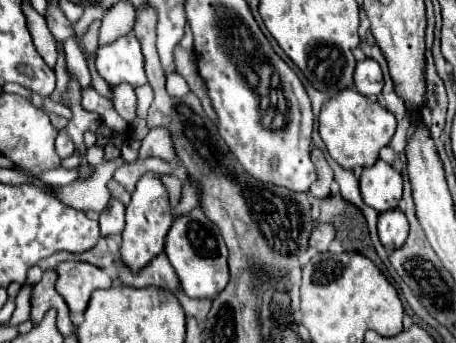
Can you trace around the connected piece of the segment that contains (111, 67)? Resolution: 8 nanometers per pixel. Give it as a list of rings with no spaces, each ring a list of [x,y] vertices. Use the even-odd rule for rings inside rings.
[[[133,33],[123,35],[115,39],[113,43],[99,47],[95,65],[97,65],[99,75],[111,87],[119,83],[129,83],[133,87],[147,83],[141,45]]]

